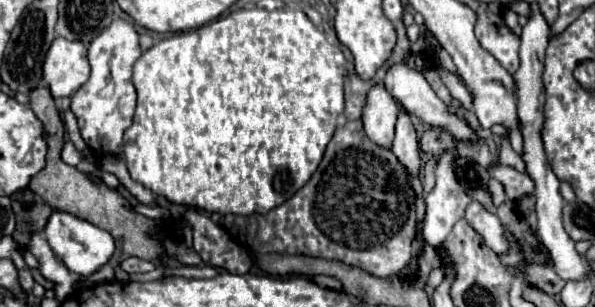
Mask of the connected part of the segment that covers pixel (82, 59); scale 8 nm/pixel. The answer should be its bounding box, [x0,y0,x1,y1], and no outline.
[44,38,90,98]

